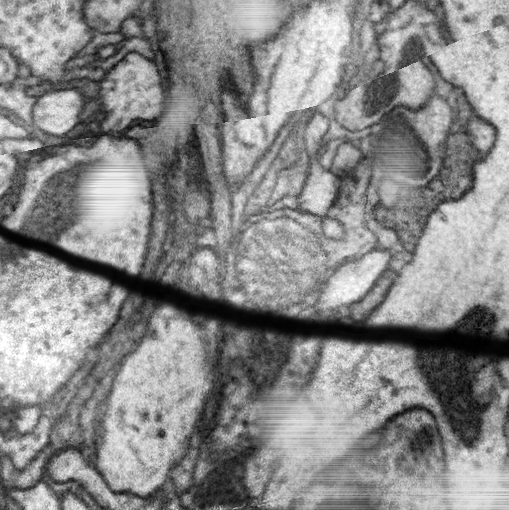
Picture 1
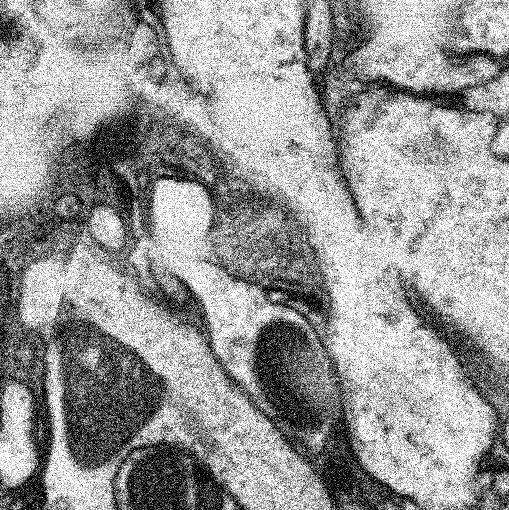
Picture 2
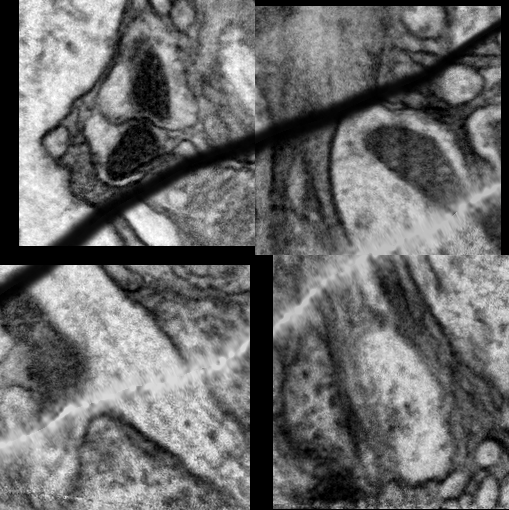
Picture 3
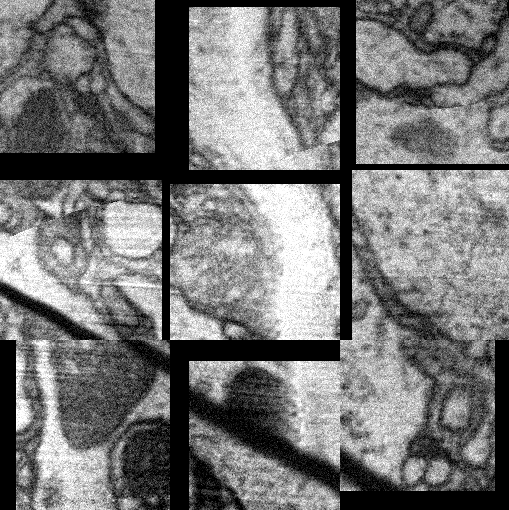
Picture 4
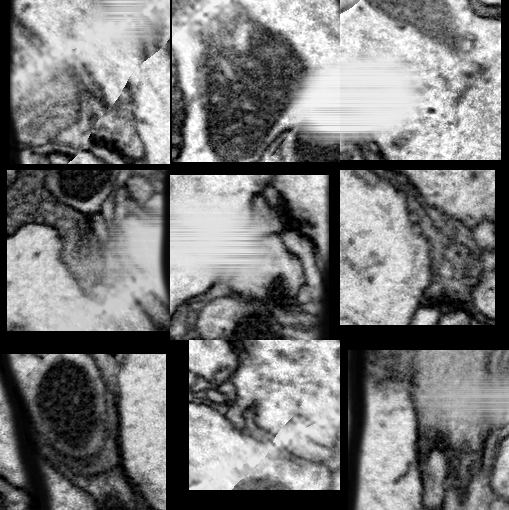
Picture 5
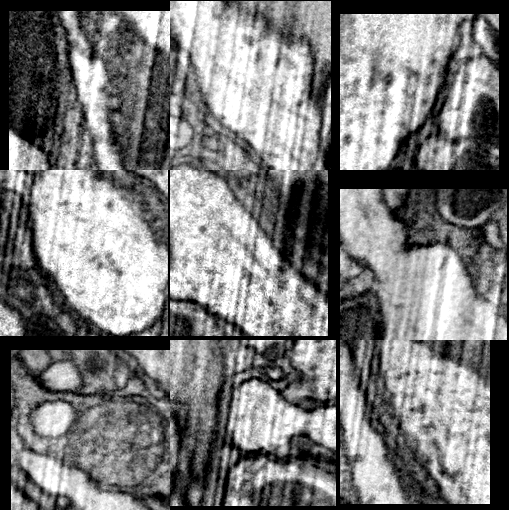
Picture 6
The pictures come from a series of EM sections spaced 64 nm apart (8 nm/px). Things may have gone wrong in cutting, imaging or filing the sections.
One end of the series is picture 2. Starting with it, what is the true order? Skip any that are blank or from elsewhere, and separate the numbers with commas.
2, 4, 5, 6, 1, 3

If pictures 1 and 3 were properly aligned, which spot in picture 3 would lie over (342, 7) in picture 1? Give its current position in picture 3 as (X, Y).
(216, 17)

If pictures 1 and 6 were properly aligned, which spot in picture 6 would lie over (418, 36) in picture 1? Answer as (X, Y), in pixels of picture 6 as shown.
(474, 86)

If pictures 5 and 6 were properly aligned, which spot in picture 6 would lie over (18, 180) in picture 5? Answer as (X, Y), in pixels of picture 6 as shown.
(410, 203)

